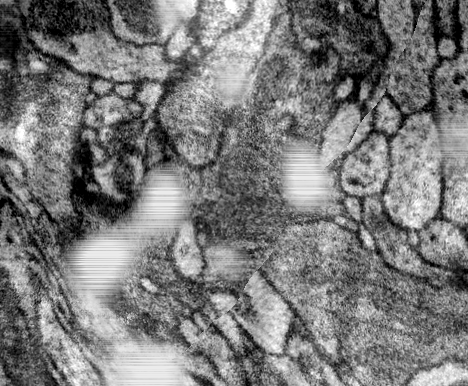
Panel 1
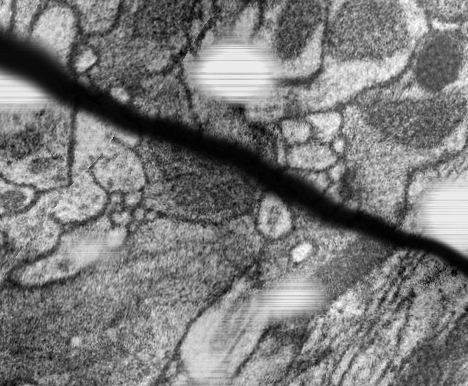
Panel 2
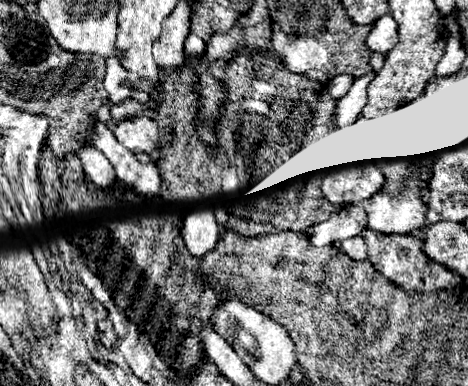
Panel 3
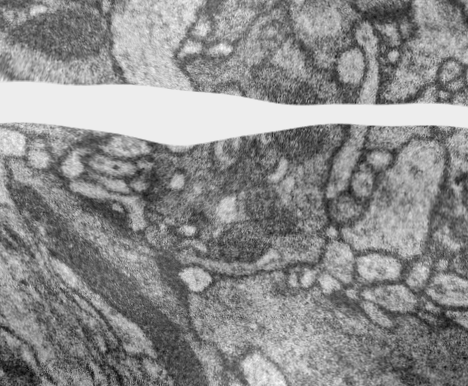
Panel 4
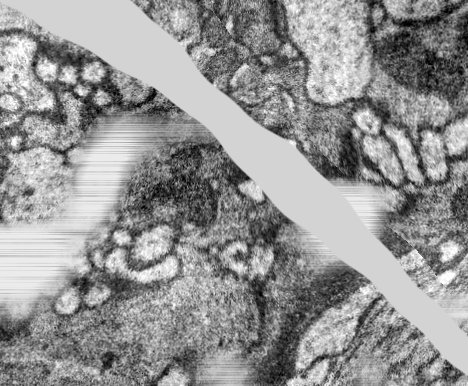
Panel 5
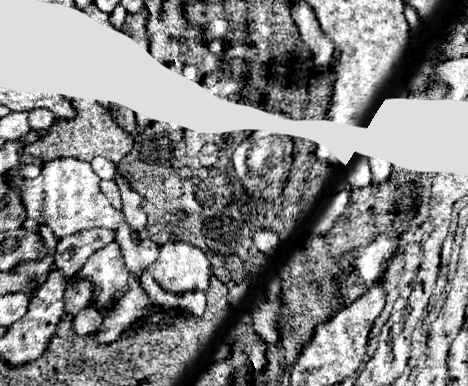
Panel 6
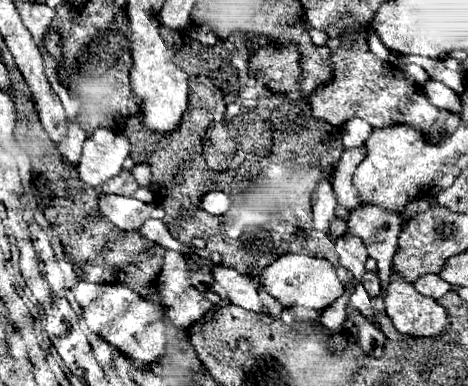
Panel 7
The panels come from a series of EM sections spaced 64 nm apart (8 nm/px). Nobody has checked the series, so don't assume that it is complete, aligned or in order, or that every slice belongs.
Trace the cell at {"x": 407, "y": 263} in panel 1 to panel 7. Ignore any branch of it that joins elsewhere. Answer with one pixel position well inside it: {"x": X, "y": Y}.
{"x": 371, "y": 282}

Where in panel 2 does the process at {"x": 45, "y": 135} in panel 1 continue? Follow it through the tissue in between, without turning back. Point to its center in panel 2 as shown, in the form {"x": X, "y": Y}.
{"x": 426, "y": 114}

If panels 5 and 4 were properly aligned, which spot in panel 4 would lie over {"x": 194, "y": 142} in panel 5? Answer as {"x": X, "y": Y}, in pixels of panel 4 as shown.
{"x": 251, "y": 182}

